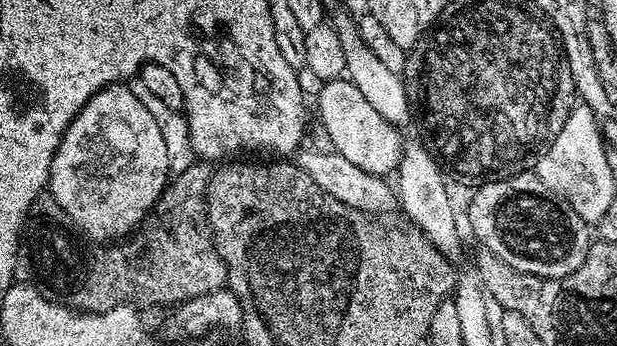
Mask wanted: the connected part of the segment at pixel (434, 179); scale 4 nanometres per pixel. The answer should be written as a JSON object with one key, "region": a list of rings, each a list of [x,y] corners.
{"region":[[[425,144],[405,146],[402,162],[396,170],[396,201],[410,216],[409,224],[421,229],[422,234],[438,248],[441,253],[454,255],[458,249],[458,221],[454,218],[454,205],[446,190],[447,178],[435,156]]]}

